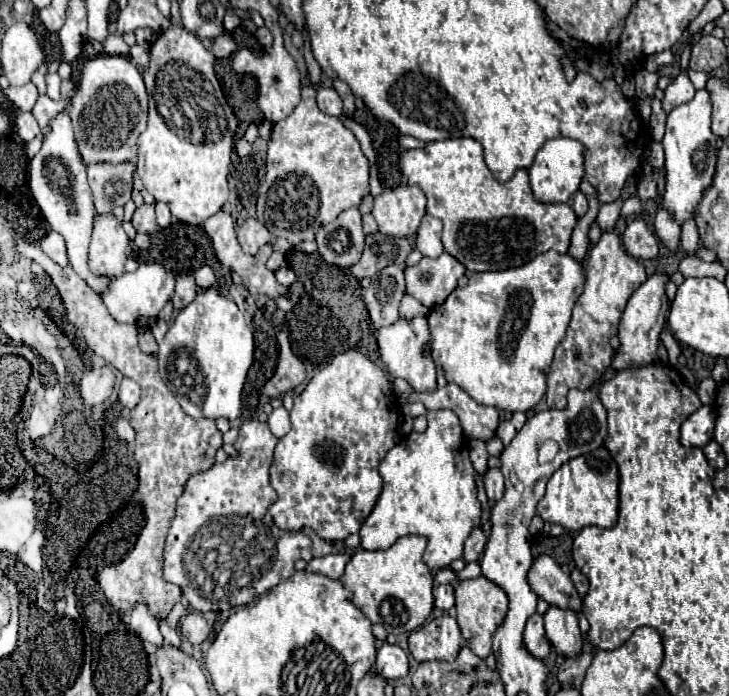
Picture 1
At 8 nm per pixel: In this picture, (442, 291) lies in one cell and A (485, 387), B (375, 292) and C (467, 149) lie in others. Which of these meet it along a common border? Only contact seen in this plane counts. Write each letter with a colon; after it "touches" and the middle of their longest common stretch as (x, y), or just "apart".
A: touches (445, 300)
B: touches (404, 279)
C: touches (457, 260)

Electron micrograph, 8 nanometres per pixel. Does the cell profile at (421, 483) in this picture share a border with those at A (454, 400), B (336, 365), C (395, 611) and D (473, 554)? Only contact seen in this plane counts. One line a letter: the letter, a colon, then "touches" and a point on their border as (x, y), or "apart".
A: touches (456, 416)
B: touches (381, 488)
C: touches (397, 540)
D: touches (466, 539)

